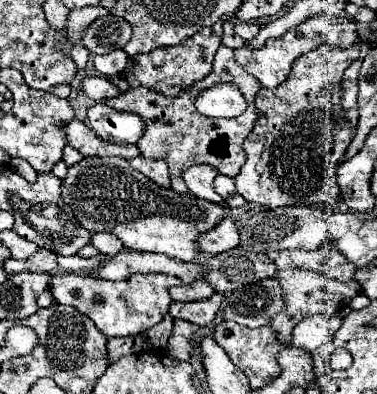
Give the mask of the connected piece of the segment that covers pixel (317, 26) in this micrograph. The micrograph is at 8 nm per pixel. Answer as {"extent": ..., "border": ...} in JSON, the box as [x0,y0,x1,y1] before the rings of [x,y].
{"extent":[235,16,359,88],"border":[[[311,16],[309,20],[301,22],[299,26],[293,26],[291,30],[287,30],[287,34],[283,34],[281,38],[275,38],[271,42],[265,42],[259,50],[251,50],[247,46],[241,46],[235,50],[235,62],[239,62],[239,66],[243,70],[247,70],[251,76],[255,76],[259,80],[259,84],[263,88],[275,88],[279,84],[285,82],[291,64],[305,52],[315,50],[321,44],[339,44],[339,46],[351,46],[351,42],[355,42],[359,38],[357,32],[357,24],[351,22],[349,18],[329,18],[329,16]]]}

